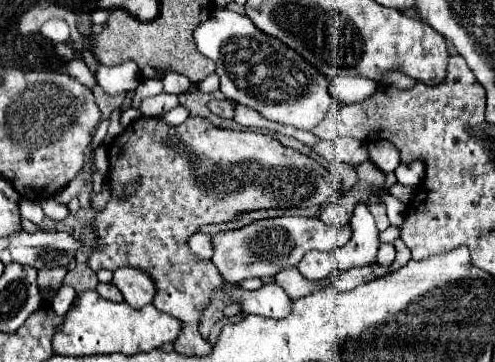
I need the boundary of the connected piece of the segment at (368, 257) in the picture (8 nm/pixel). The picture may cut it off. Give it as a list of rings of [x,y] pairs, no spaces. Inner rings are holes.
[[[359,205],[351,219],[352,237],[343,247],[337,247],[331,257],[337,257],[337,269],[349,271],[353,267],[363,267],[376,262],[380,246],[379,231],[369,213],[367,205]]]

